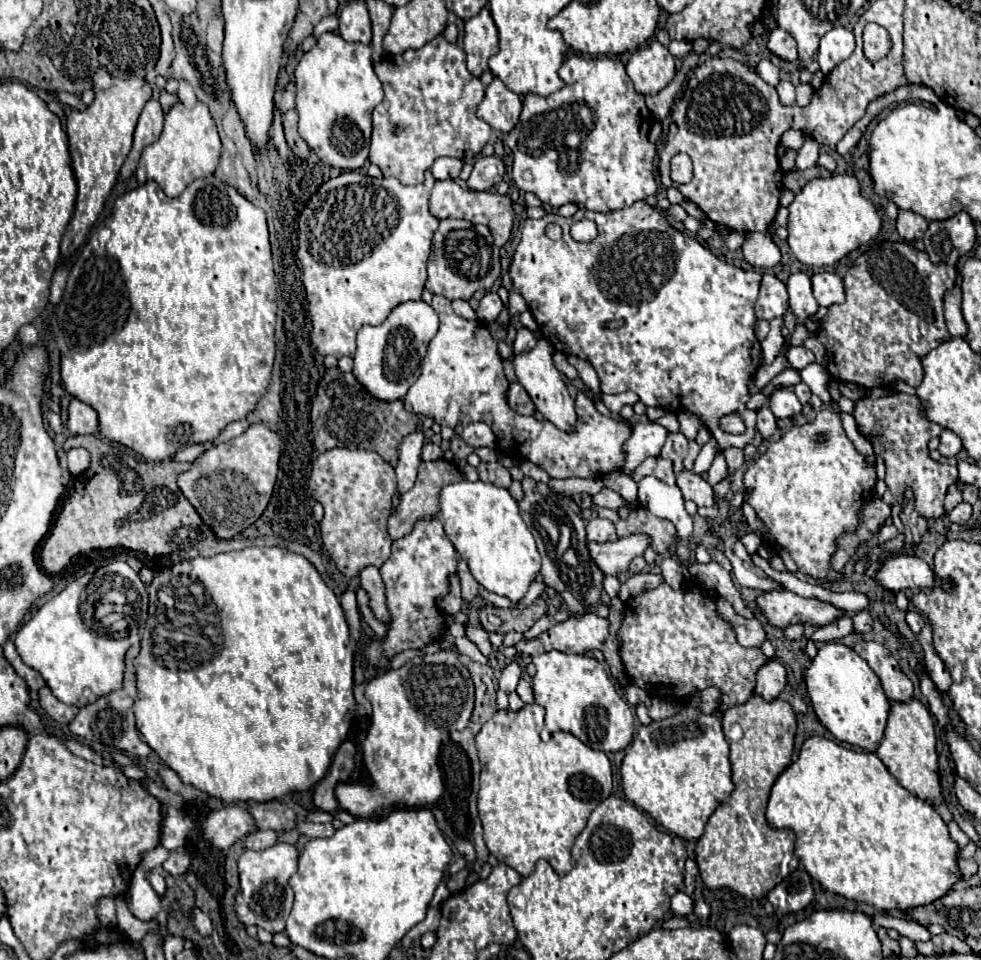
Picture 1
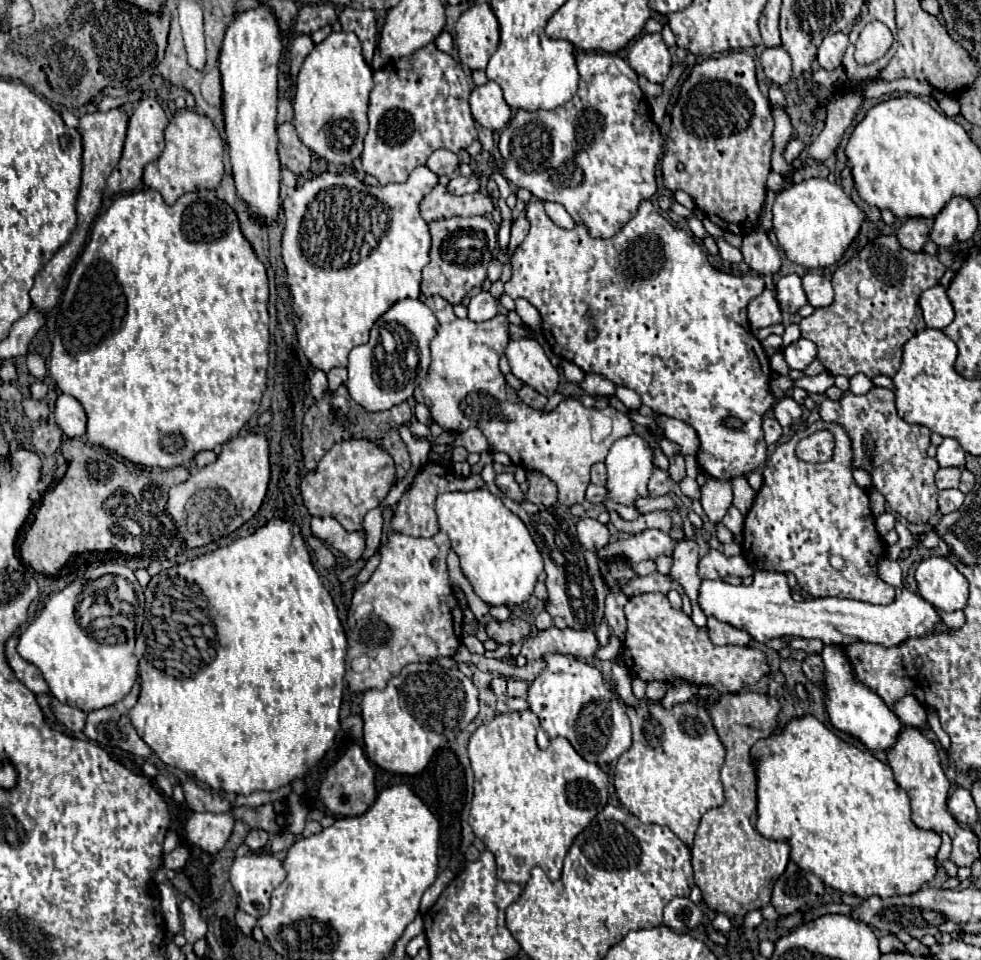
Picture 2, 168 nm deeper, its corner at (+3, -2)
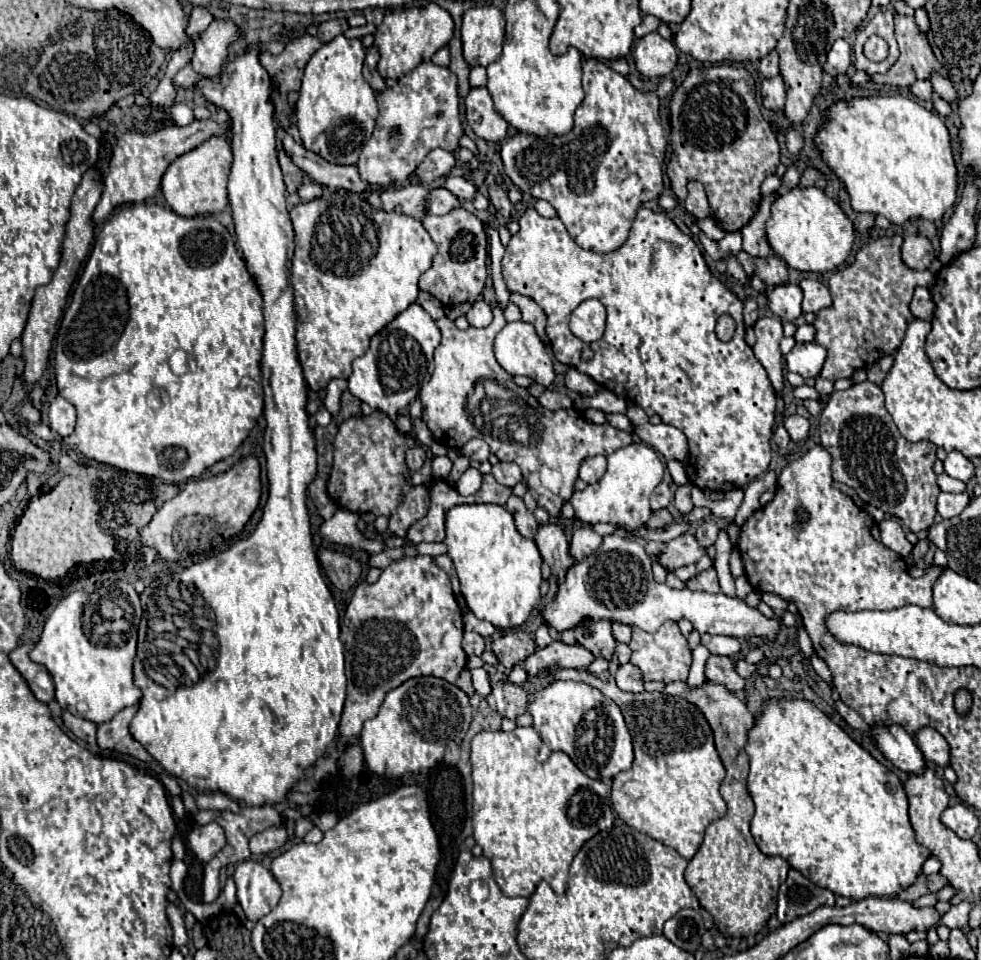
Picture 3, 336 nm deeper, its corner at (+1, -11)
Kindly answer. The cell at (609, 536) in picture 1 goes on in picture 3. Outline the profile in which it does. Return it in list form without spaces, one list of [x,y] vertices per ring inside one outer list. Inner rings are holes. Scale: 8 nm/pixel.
[[[580,527],[574,531],[572,541],[570,541],[570,553],[574,555],[576,561],[582,561],[590,553],[594,553],[602,545],[602,537],[592,529],[592,527]]]

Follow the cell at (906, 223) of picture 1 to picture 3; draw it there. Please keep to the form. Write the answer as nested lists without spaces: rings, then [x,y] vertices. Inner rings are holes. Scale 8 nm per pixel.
[[[922,235],[904,237],[902,261],[906,263],[906,267],[922,271],[922,269],[928,269],[934,259],[936,257],[934,257],[934,251],[932,251],[932,243],[926,237],[922,237]]]

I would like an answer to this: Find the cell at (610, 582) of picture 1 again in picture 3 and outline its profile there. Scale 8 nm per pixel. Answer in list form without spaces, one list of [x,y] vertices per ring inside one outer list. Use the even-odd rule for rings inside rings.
[[[620,623],[612,625],[612,633],[614,633],[618,643],[628,643],[630,637],[632,637],[632,629],[628,625],[620,625]]]

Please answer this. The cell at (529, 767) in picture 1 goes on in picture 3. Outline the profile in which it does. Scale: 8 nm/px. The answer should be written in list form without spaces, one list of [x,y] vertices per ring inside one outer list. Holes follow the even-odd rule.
[[[516,727],[514,731],[506,733],[506,731],[482,731],[478,733],[474,739],[472,739],[472,755],[470,755],[470,761],[472,761],[472,781],[473,781],[473,793],[472,793],[472,825],[474,825],[474,839],[476,843],[482,847],[484,855],[490,859],[492,863],[492,875],[498,883],[498,887],[502,889],[504,895],[508,897],[530,897],[536,889],[536,885],[540,881],[546,881],[550,883],[550,887],[562,895],[566,891],[566,885],[568,885],[568,867],[574,859],[574,855],[578,853],[578,849],[588,841],[592,839],[596,833],[604,831],[604,829],[610,829],[614,825],[614,815],[612,815],[612,805],[610,805],[610,789],[602,783],[602,781],[596,781],[596,779],[590,779],[588,775],[584,775],[572,761],[566,753],[562,751],[556,751],[552,753],[546,763],[538,763],[536,761],[536,755],[538,755],[538,749],[540,749],[540,735],[536,733],[534,727]]]

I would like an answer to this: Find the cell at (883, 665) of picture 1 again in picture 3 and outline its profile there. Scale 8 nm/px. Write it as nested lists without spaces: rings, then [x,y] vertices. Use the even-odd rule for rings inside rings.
[[[924,727],[918,735],[916,735],[916,743],[920,747],[920,751],[924,753],[924,757],[928,759],[928,763],[934,763],[938,767],[948,767],[950,763],[950,747],[946,743],[946,739],[942,735],[938,735],[938,731]]]

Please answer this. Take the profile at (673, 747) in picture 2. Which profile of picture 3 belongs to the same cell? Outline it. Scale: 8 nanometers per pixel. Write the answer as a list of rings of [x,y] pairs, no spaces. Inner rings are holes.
[[[552,669],[550,675],[556,679],[572,679],[572,681],[584,681],[596,689],[600,689],[608,699],[614,699],[618,703],[628,727],[630,735],[634,739],[634,763],[628,771],[622,771],[614,777],[612,783],[612,807],[618,813],[618,817],[630,825],[632,829],[650,835],[652,839],[676,849],[684,859],[692,859],[694,853],[698,851],[702,839],[704,839],[704,829],[726,815],[726,803],[720,795],[720,783],[726,775],[724,765],[716,753],[714,747],[714,737],[708,721],[704,719],[702,711],[692,705],[686,699],[678,699],[672,695],[664,693],[626,693],[618,689],[614,681],[600,681],[588,671],[578,671],[578,669]]]

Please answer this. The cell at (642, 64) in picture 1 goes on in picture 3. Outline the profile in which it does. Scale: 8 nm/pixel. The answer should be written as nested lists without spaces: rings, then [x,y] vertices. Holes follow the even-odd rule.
[[[658,33],[644,35],[634,49],[636,69],[648,79],[668,75],[674,69],[676,59],[678,55],[672,41],[660,37]]]

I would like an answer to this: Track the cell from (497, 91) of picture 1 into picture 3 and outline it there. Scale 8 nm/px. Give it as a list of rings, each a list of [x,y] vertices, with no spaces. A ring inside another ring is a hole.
[[[472,87],[464,103],[466,103],[466,121],[478,137],[486,141],[506,139],[508,123],[494,111],[492,97],[486,87]]]

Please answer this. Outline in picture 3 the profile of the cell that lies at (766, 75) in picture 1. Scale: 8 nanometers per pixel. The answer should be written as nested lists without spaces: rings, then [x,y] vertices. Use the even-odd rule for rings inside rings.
[[[790,127],[790,129],[788,129],[788,133],[786,133],[786,147],[788,147],[788,151],[790,151],[792,155],[794,155],[794,153],[798,153],[798,151],[802,149],[802,143],[804,143],[802,133]]]

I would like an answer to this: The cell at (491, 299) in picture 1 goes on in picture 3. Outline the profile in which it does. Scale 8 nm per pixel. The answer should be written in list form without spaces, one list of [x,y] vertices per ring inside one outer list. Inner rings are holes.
[[[478,299],[472,303],[472,309],[466,313],[466,319],[472,327],[488,327],[492,321],[492,309],[486,301]]]

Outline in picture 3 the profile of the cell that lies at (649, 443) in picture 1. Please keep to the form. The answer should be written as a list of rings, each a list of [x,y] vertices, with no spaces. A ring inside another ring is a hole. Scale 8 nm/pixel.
[[[632,443],[628,447],[614,451],[608,457],[608,469],[604,477],[588,485],[584,491],[576,491],[570,497],[570,503],[576,511],[576,517],[582,523],[588,523],[588,525],[610,523],[622,529],[638,529],[652,515],[648,499],[654,487],[662,481],[662,475],[664,475],[664,465],[658,459],[656,451],[646,443]]]

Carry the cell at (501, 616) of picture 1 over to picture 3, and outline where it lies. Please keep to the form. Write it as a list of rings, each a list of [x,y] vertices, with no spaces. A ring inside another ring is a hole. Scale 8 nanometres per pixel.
[[[508,631],[496,641],[492,641],[492,651],[500,665],[512,669],[514,665],[522,663],[528,655],[536,651],[534,639],[524,631]]]

